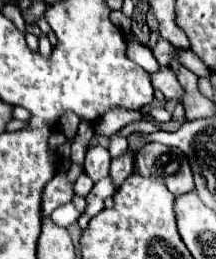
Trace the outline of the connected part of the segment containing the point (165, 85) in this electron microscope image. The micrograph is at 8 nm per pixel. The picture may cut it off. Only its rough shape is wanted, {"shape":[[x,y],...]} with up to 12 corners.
{"shape":[[170,67],[150,73],[152,87],[166,99],[180,99],[180,83]]}

